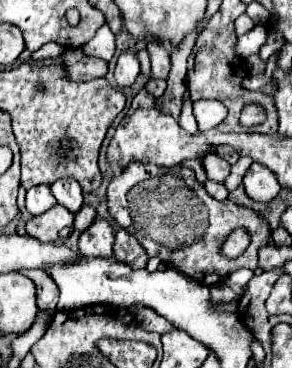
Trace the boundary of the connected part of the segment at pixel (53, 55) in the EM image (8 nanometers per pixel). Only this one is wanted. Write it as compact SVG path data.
M46 43L42 45L38 51L32 53L34 61L42 61L42 59L60 59L64 53L64 47L58 43Z

